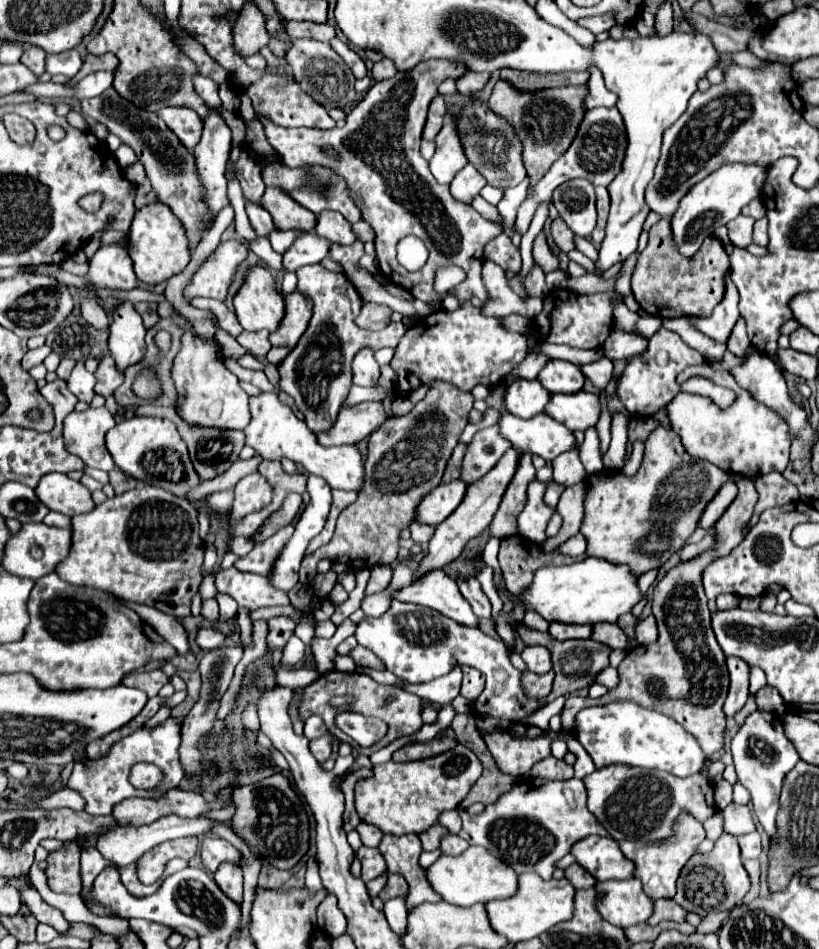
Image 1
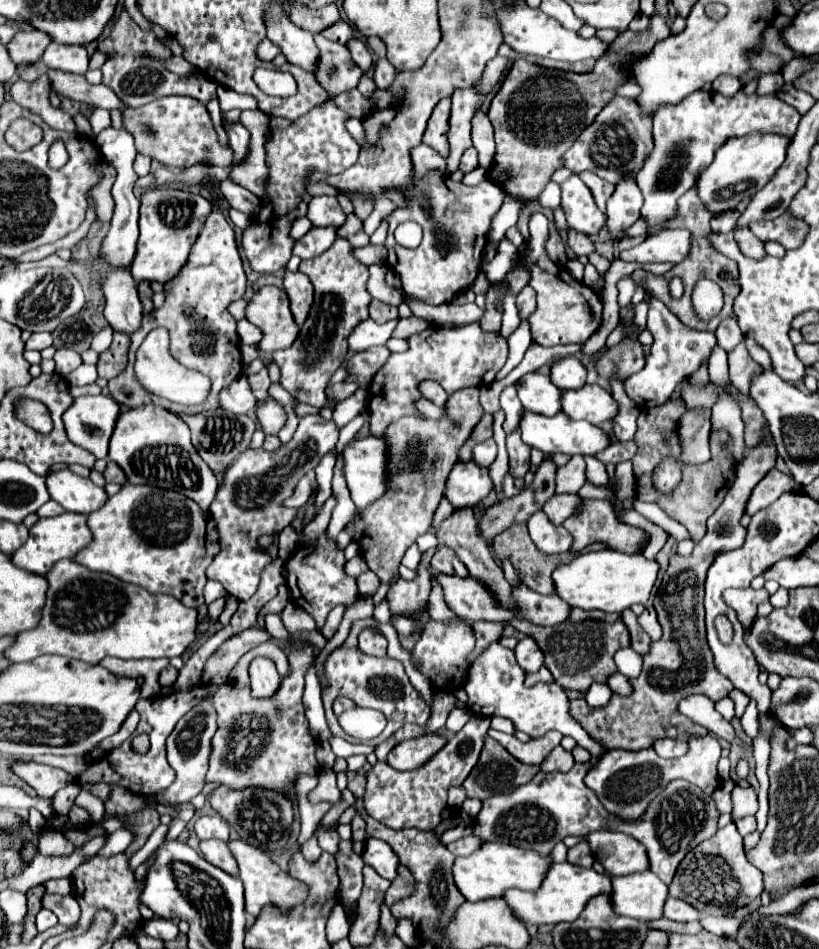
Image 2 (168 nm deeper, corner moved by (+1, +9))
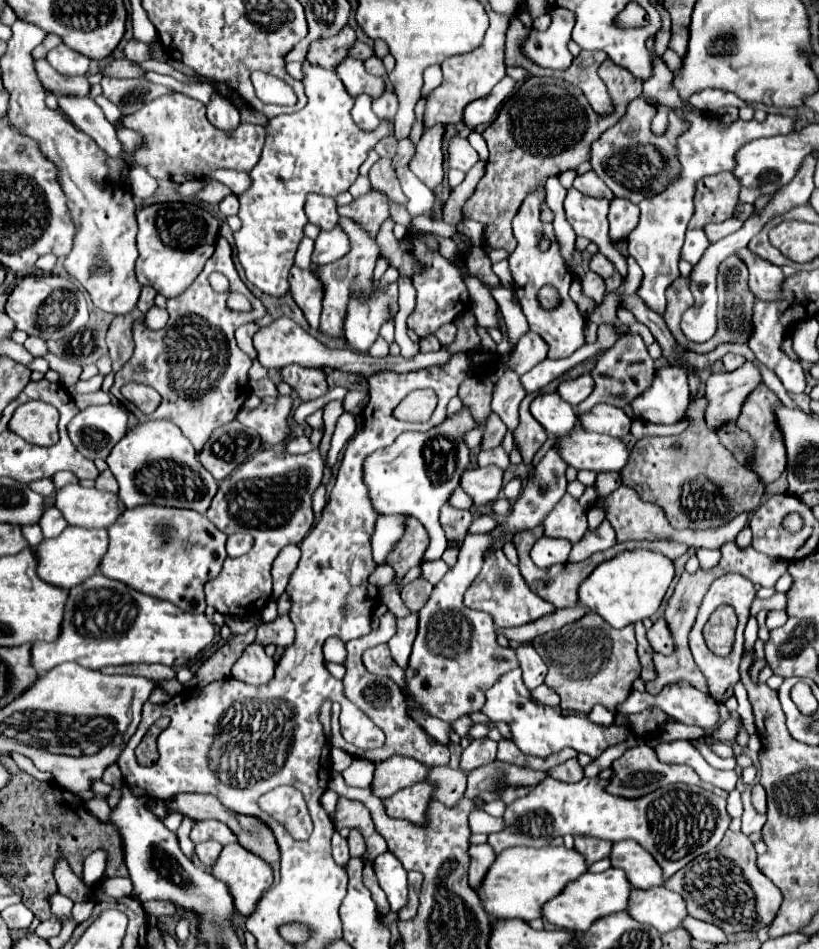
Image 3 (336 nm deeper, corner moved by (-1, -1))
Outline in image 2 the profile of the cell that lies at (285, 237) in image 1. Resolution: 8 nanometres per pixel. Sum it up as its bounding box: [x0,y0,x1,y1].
[291,217,311,239]

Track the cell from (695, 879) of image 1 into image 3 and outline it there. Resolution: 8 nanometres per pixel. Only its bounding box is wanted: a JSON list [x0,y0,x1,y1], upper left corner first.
[665,831,783,933]

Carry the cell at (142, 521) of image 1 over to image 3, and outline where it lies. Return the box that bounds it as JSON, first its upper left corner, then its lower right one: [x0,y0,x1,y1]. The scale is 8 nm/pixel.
[99,505,227,613]

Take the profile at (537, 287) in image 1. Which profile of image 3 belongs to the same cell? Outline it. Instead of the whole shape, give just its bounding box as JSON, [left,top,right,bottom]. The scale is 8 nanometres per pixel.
[509,331,547,375]

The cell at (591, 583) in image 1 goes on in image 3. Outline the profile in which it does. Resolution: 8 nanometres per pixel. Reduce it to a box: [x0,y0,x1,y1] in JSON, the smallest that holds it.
[579,549,675,629]

